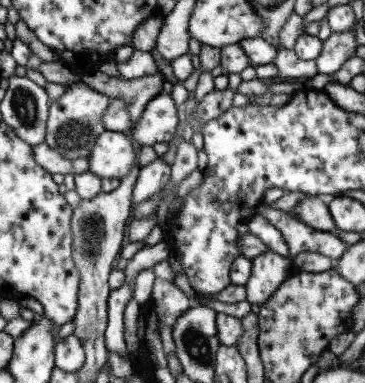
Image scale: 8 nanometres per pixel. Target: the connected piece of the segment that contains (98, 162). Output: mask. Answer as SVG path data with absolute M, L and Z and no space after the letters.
M105 130L90 155L90 170L107 179L122 179L136 165L138 153L126 132Z

